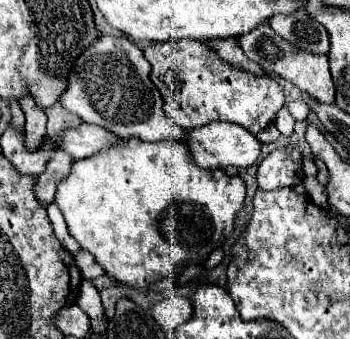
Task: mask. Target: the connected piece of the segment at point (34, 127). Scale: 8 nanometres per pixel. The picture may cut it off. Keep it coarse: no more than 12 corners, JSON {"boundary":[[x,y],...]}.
{"boundary":[[31,97],[21,101],[27,147],[35,151],[45,135],[43,109]]}

